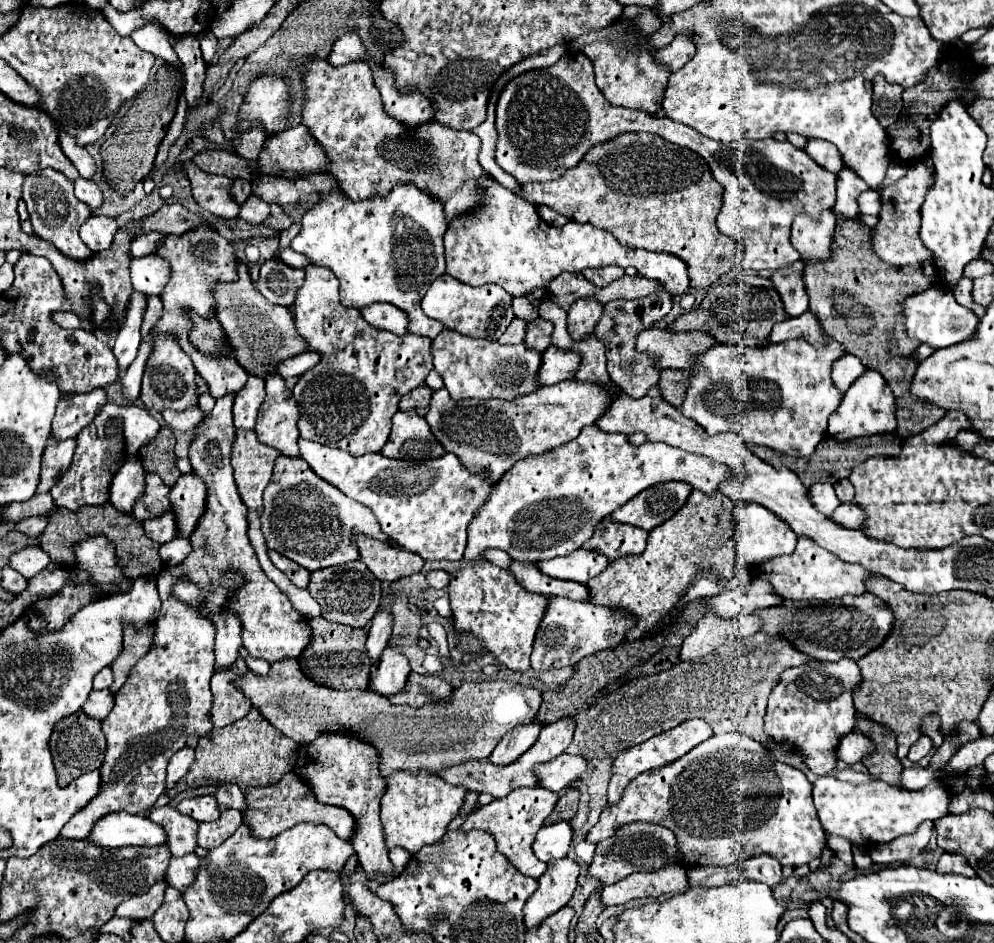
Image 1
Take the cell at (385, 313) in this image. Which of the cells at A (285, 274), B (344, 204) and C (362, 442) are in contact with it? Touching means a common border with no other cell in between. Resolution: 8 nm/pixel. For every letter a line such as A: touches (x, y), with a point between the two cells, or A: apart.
A: apart
B: touches (395, 306)
C: touches (380, 328)

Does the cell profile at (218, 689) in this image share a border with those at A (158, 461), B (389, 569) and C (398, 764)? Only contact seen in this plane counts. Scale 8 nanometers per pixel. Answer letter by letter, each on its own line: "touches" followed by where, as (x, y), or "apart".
A: apart
B: apart
C: touches (242, 690)

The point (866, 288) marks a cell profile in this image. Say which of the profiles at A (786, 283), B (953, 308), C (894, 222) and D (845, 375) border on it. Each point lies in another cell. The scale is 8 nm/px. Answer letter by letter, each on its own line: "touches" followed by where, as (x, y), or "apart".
A: touches (805, 286)
B: touches (903, 315)
C: touches (882, 260)
D: touches (856, 356)

